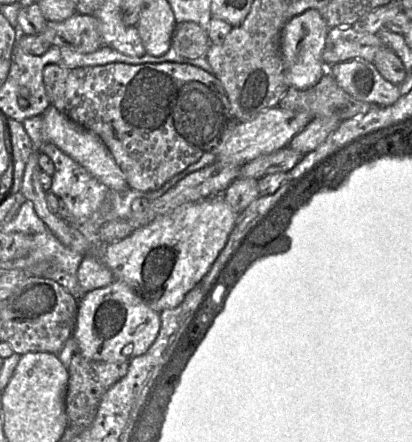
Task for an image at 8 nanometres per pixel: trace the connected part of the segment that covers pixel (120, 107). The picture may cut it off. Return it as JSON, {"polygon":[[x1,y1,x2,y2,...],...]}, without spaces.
{"polygon":[[178,62,142,64,110,63,73,69,58,65,47,65,43,71,43,82,51,105,54,105,62,114,72,121,96,134,103,141,124,173,129,187,135,190,146,192,157,190,173,176,184,171,189,165,197,162,205,153,215,153,218,155,239,123,231,112,228,97,219,79,213,73,191,64]]}

